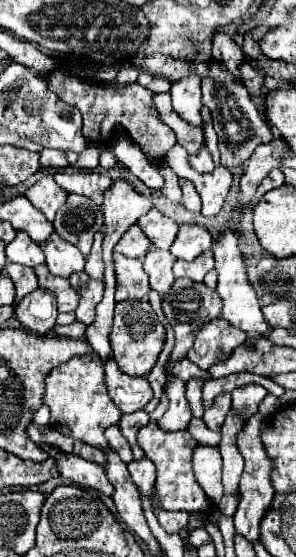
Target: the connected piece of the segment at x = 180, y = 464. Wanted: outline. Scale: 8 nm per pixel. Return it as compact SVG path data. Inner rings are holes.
M149 421L145 427L139 429L139 445L145 451L145 455L155 463L157 467L157 491L161 497L161 505L167 511L187 511L187 513L209 513L213 509L211 499L205 495L201 485L197 483L193 469L191 469L191 453L199 445L187 429L183 431L163 431L155 421Z

